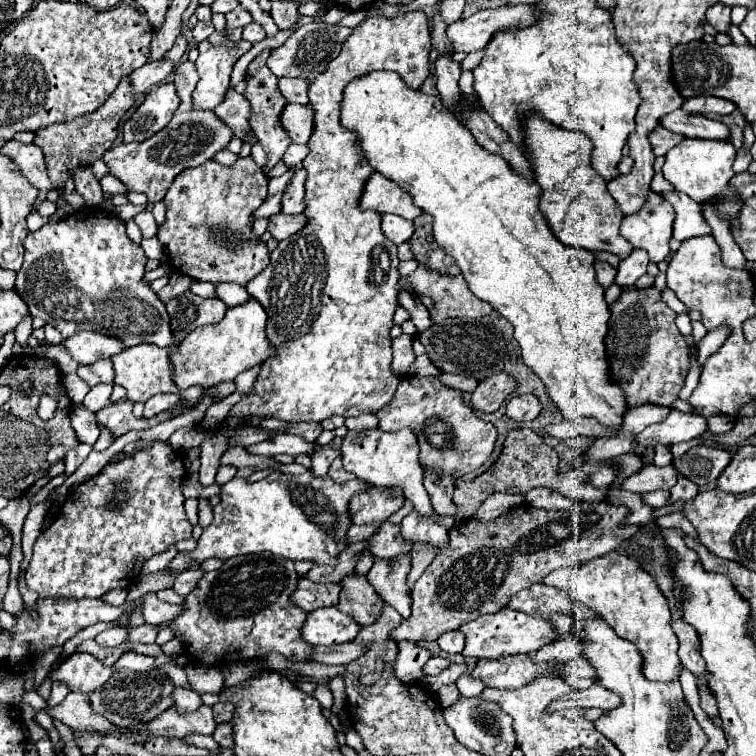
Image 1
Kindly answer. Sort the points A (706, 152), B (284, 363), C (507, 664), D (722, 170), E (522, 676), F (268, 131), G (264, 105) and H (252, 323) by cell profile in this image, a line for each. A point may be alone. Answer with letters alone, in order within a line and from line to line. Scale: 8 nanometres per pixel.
A D
B
C E
F G
H

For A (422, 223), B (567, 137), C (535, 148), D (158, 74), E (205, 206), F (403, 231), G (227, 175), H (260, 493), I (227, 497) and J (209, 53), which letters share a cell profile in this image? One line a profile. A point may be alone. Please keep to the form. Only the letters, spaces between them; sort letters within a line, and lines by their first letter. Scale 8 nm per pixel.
A
B C
D
E G
F
H I
J

